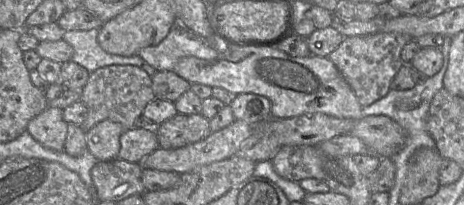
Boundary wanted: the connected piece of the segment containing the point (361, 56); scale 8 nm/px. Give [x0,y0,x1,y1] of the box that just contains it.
[328,32,410,106]

